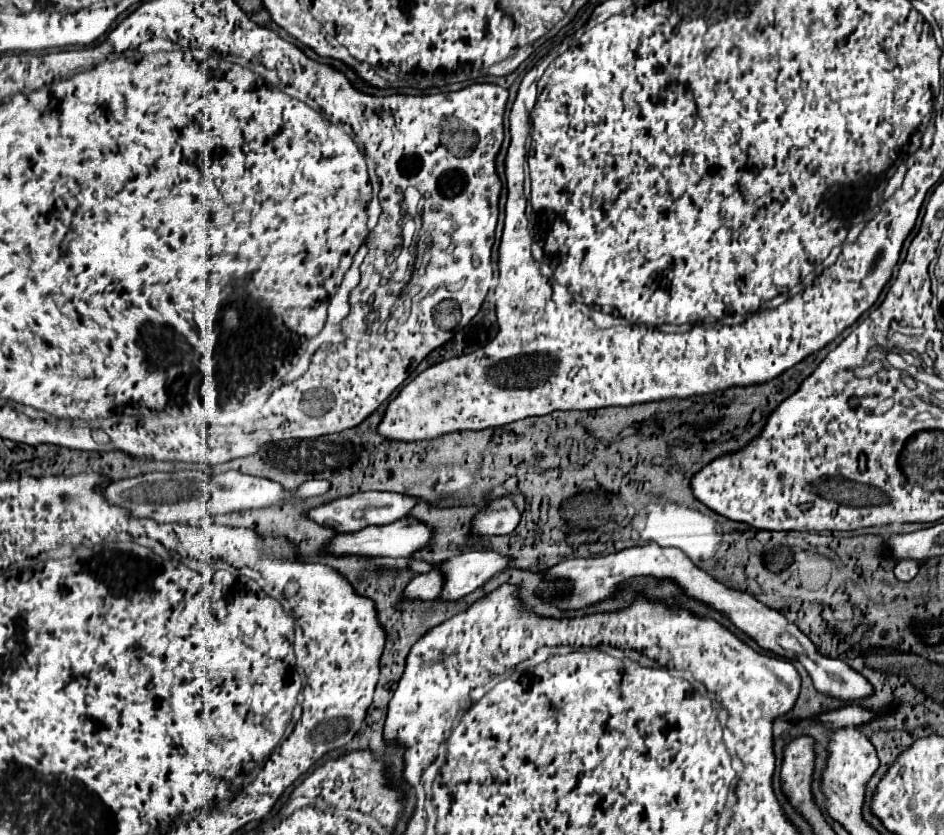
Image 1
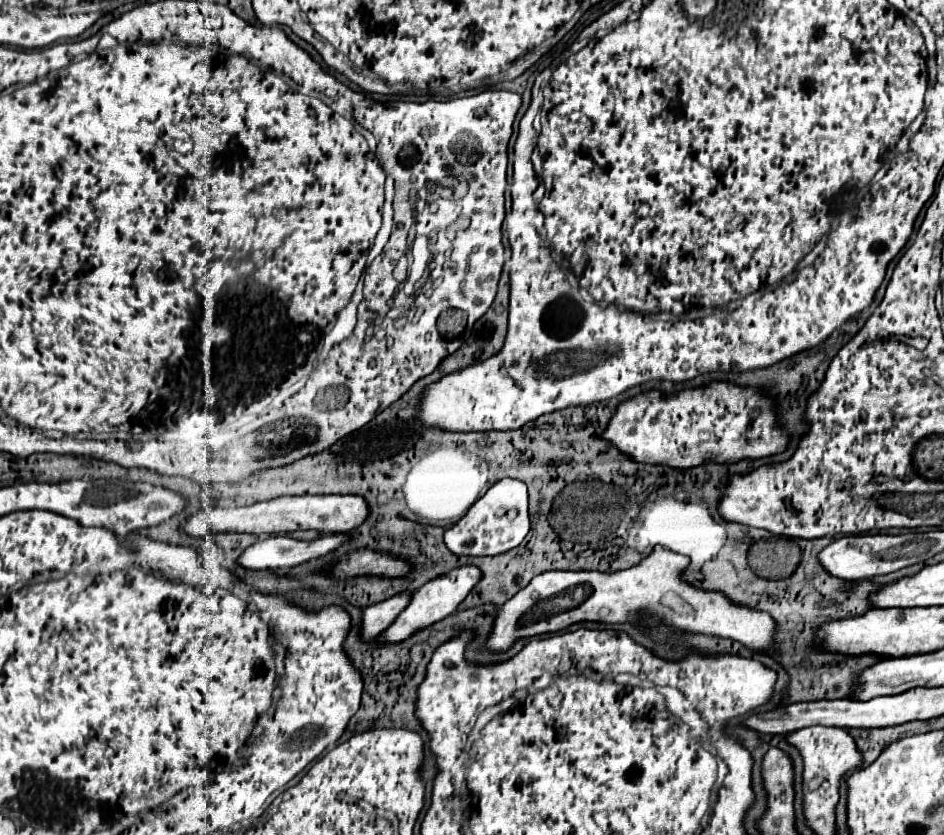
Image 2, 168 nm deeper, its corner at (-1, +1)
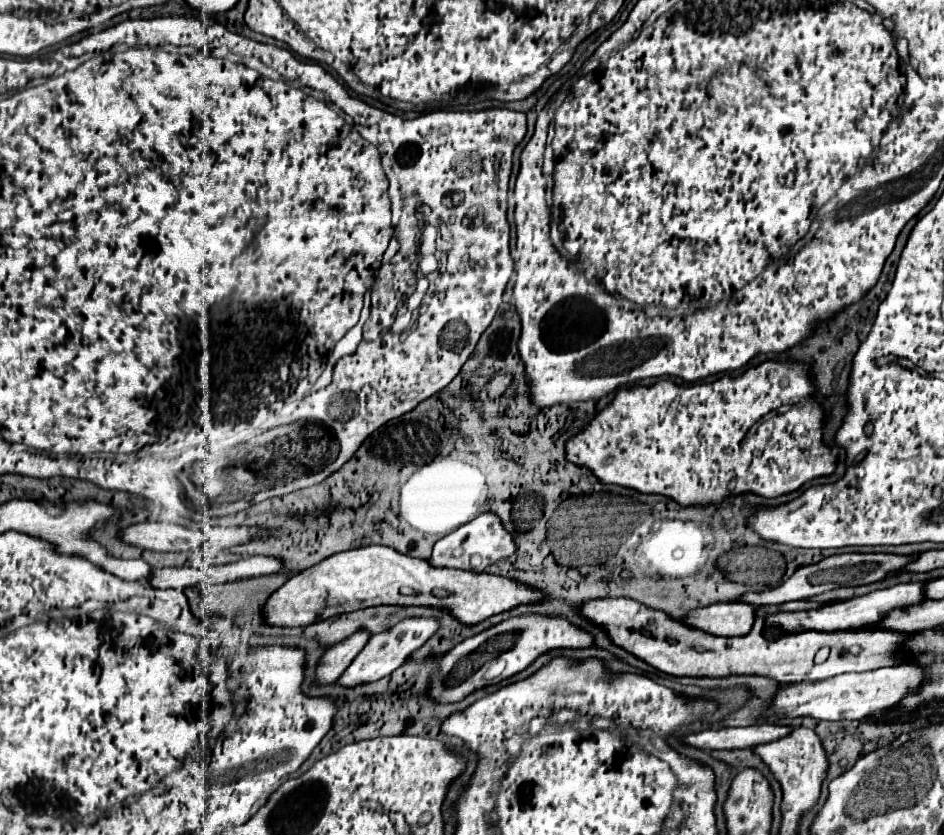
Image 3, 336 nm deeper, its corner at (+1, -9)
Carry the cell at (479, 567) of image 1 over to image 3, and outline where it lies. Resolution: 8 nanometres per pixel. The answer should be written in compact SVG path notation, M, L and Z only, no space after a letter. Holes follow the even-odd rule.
M404 618L402 622L394 624L392 628L376 634L370 638L370 642L364 646L364 650L354 658L354 662L348 666L348 670L338 678L342 686L352 686L358 682L374 682L382 676L388 676L394 672L400 664L404 664L412 652L416 652L434 632L440 628L438 618Z

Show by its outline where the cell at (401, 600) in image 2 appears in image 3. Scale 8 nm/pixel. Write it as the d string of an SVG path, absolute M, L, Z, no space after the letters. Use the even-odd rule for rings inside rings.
M360 630L360 632L354 632L352 636L348 636L346 640L334 644L324 654L324 658L316 670L318 680L324 684L338 680L346 672L346 668L352 664L352 660L362 652L362 648L366 646L368 640L370 640L370 632Z

